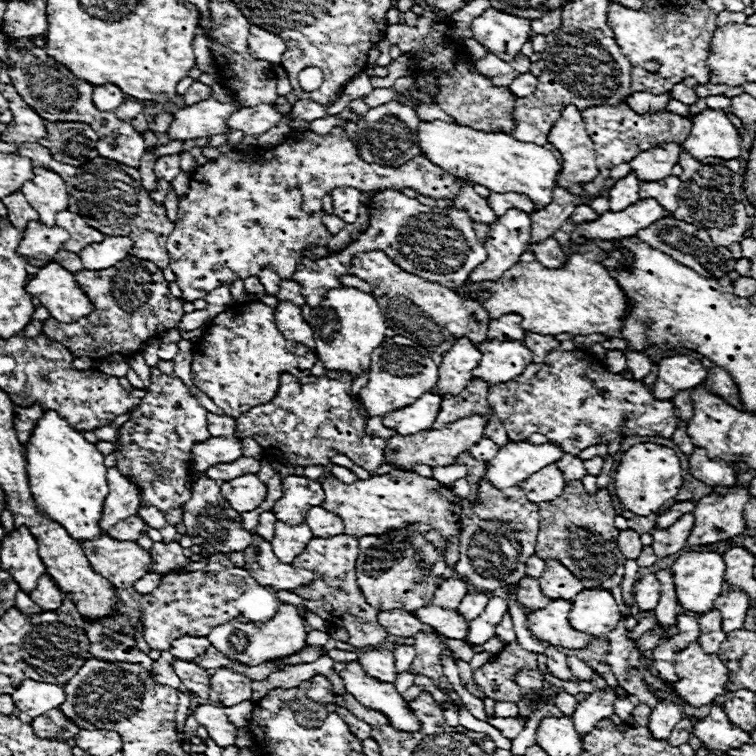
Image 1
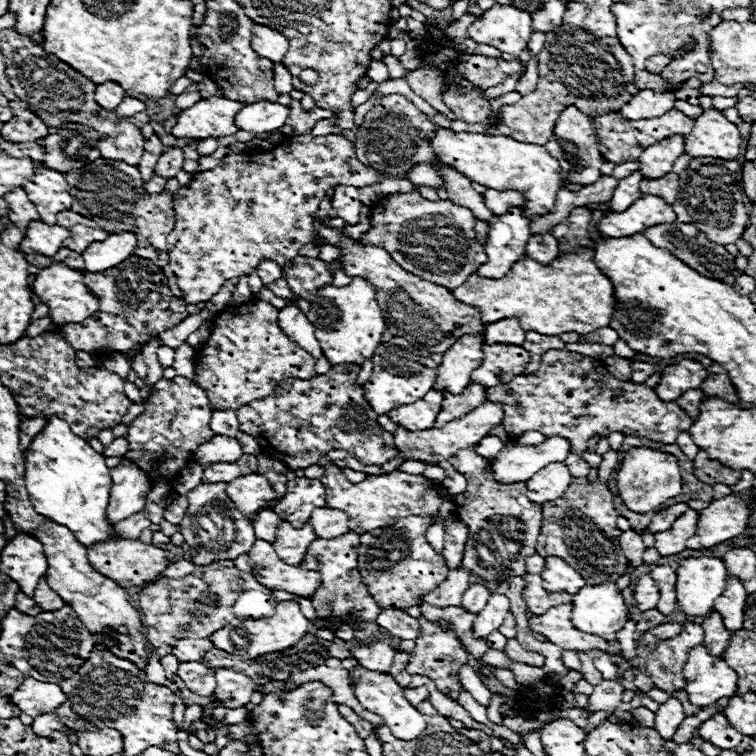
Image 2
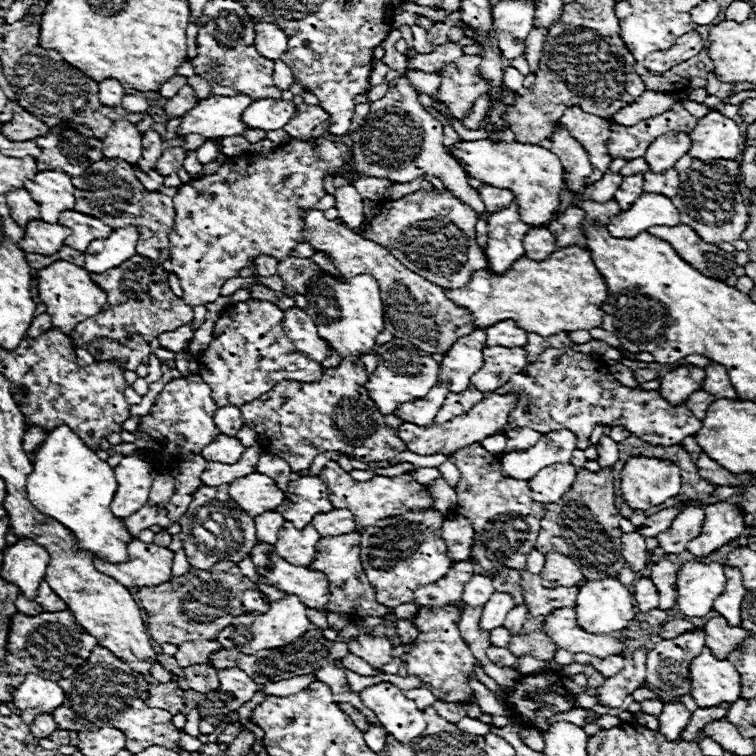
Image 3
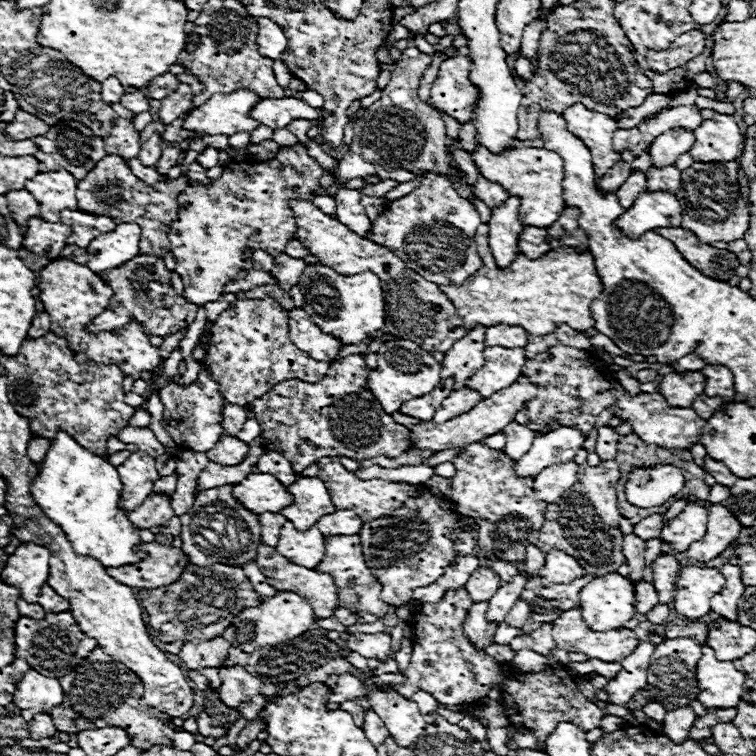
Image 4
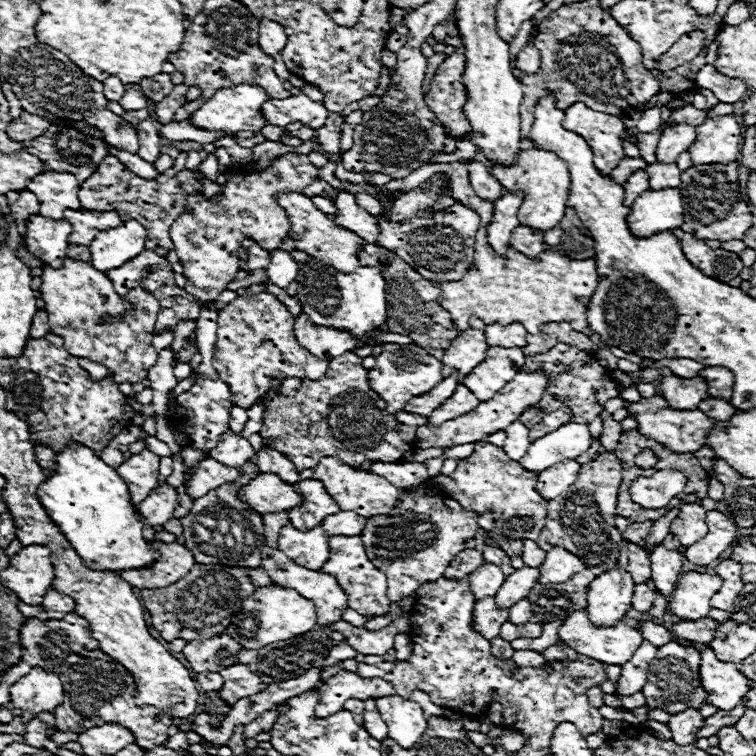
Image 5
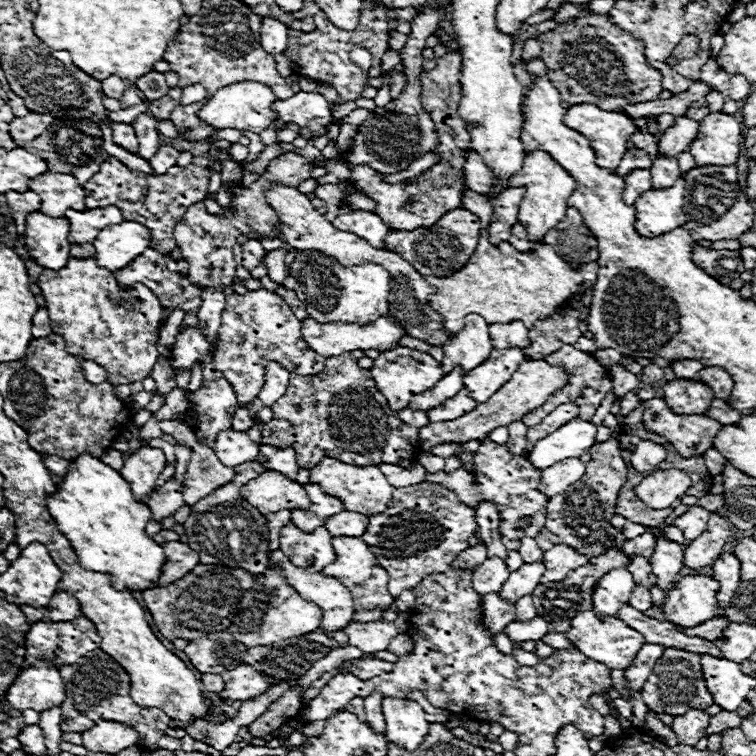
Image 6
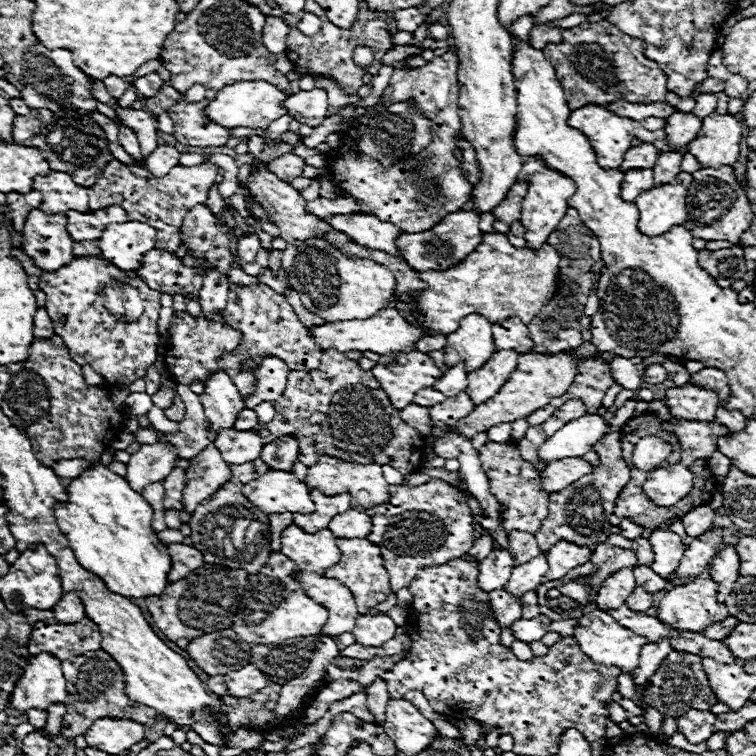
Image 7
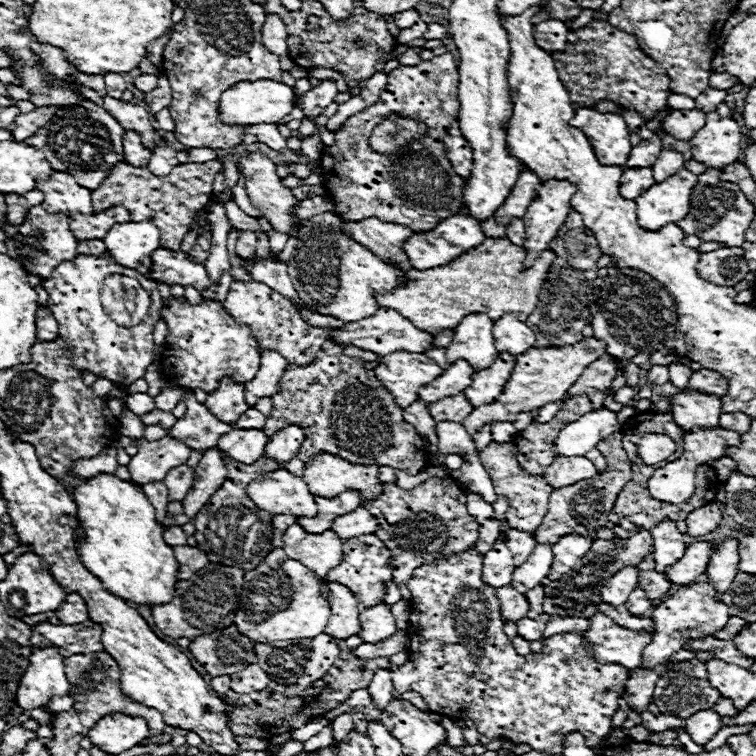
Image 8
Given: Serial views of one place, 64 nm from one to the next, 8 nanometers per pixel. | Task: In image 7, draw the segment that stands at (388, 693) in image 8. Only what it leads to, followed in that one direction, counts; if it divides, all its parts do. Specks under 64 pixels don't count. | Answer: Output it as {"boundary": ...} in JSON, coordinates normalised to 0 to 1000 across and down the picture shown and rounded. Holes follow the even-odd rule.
{"boundary":[[[505,897],[495,899],[495,902],[484,910],[484,918],[487,918],[487,939],[489,939],[492,947],[495,947],[495,958],[508,960],[511,929],[516,926],[513,913],[511,913],[511,902],[508,902]]]}

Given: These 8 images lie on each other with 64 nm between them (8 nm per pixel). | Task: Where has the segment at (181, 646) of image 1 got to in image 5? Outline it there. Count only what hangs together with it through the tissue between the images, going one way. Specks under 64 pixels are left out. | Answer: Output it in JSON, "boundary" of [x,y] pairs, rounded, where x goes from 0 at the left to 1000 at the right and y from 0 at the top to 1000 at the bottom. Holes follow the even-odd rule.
{"boundary":[[[288,839],[275,847],[246,849],[241,865],[257,889],[291,889],[312,876],[312,862],[320,854],[302,839]]]}

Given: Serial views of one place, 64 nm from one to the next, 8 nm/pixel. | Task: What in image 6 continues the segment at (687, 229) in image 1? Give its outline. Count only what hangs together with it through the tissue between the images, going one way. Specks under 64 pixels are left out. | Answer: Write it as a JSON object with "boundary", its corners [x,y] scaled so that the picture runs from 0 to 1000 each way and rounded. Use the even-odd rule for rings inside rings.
{"boundary":[[[918,323],[915,341],[921,352],[931,354],[931,360],[937,360],[939,365],[947,365],[952,376],[966,376],[987,357],[976,331],[942,331],[942,328]]]}

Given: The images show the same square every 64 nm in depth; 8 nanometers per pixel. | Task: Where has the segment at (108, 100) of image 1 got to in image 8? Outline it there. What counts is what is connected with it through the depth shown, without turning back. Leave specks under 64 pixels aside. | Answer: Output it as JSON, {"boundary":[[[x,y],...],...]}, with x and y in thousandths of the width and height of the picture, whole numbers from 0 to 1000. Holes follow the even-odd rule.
{"boundary":[[[151,95],[138,101],[138,111],[140,111],[143,127],[148,127],[148,130],[159,130],[161,122],[167,119],[167,106],[159,98],[151,98]]]}

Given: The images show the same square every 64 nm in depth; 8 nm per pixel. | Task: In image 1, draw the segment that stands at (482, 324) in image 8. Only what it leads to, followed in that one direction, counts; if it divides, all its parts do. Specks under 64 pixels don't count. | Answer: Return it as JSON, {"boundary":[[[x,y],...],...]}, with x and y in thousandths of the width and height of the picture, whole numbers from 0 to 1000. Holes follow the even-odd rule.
{"boundary":[[[619,447],[603,450],[603,455],[587,466],[585,481],[579,484],[579,505],[574,521],[608,521],[624,503],[624,489],[635,479],[635,463]]]}

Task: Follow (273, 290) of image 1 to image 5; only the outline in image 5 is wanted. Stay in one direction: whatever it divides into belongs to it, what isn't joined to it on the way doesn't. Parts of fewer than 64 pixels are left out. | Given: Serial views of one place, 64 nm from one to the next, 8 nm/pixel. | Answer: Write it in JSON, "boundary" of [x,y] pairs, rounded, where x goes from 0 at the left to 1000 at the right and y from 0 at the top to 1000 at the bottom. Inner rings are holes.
{"boundary":[[[333,323],[328,328],[328,357],[341,357],[341,354],[354,354],[357,349],[357,333],[349,333],[341,323]]]}

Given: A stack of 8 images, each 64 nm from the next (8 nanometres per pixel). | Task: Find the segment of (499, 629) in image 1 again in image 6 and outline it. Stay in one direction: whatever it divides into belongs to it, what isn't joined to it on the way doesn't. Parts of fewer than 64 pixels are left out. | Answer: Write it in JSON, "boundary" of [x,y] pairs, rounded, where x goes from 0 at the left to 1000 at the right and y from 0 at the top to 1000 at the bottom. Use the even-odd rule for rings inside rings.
{"boundary":[[[693,788],[683,796],[683,823],[693,823],[693,820],[704,820],[709,817],[709,804],[704,799],[704,788]]]}

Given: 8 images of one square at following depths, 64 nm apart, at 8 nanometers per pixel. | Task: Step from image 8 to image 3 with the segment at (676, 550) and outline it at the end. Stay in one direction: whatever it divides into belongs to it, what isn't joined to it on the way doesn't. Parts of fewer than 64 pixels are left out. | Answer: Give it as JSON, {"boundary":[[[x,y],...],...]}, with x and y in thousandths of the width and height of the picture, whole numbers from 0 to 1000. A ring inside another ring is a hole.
{"boundary":[[[873,741],[870,746],[862,749],[860,765],[870,778],[870,788],[873,788],[870,804],[876,807],[886,807],[894,802],[894,757],[897,749],[892,749],[884,741]]]}

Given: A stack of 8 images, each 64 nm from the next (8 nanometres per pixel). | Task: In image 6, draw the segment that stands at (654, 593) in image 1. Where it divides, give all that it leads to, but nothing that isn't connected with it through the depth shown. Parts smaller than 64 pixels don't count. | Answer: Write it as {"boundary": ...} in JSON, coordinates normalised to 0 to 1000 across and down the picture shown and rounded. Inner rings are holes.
{"boundary":[[[841,775],[839,783],[836,783],[836,788],[833,788],[833,794],[831,794],[831,799],[833,799],[836,804],[841,804],[844,810],[852,810],[852,807],[862,804],[862,788],[860,788],[860,780],[852,778],[852,775]]]}

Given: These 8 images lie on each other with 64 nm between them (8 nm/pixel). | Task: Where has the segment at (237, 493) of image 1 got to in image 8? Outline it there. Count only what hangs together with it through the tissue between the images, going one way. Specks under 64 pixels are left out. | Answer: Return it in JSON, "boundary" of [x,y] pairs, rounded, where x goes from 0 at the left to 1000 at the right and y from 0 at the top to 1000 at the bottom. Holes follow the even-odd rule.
{"boundary":[[[376,619],[352,624],[344,632],[333,635],[333,640],[325,646],[325,653],[341,672],[349,672],[360,683],[418,683],[421,677],[415,653],[407,648],[405,638]]]}

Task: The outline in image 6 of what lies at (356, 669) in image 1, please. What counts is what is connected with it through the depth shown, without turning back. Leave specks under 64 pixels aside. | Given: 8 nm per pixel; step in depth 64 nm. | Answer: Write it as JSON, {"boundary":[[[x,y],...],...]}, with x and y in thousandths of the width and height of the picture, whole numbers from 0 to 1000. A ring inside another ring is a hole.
{"boundary":[[[508,923],[505,939],[511,952],[511,979],[526,984],[540,995],[548,995],[566,971],[569,960],[556,931],[537,923]]]}

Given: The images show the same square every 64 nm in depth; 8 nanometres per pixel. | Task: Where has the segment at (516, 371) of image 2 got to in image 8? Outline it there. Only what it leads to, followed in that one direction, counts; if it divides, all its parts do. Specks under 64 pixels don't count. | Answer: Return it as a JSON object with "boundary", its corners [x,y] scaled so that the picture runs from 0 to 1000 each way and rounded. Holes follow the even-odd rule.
{"boundary":[[[661,466],[661,471],[651,479],[651,484],[630,492],[630,497],[624,497],[624,508],[614,516],[616,526],[624,532],[627,540],[638,537],[638,534],[648,534],[653,532],[664,516],[667,508],[672,505],[683,471],[672,471],[672,466]]]}

